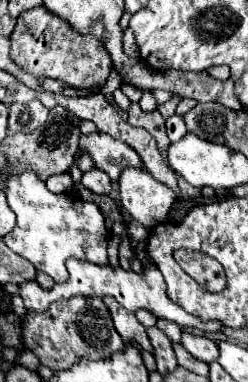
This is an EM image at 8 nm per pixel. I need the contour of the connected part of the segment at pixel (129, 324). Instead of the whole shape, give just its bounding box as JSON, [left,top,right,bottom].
[103,296,153,352]

